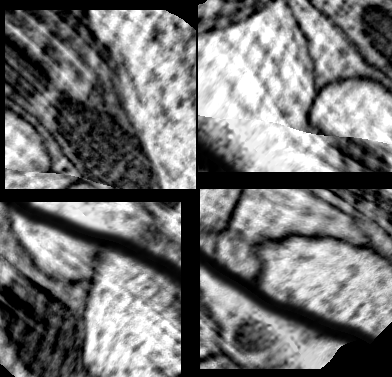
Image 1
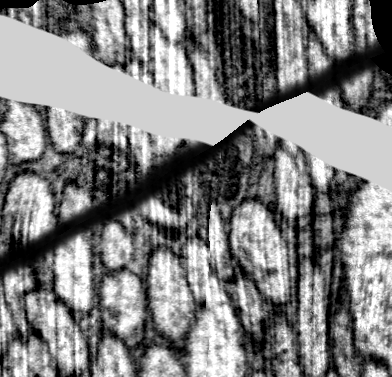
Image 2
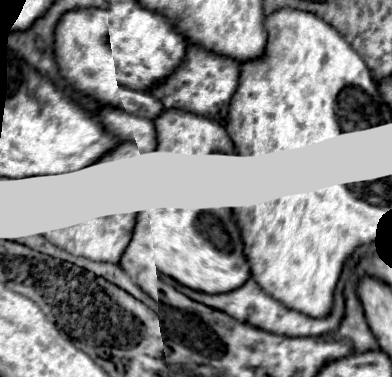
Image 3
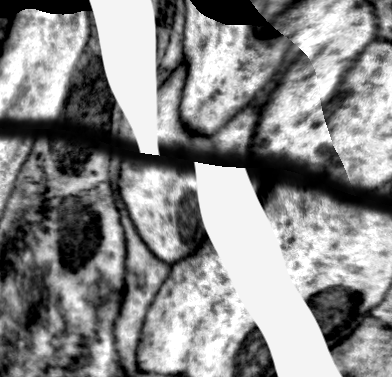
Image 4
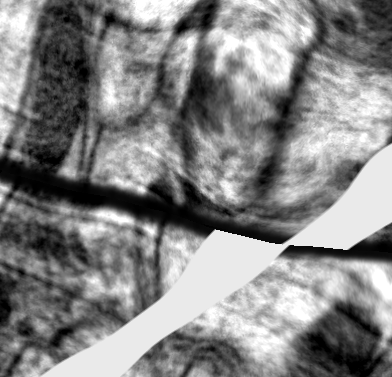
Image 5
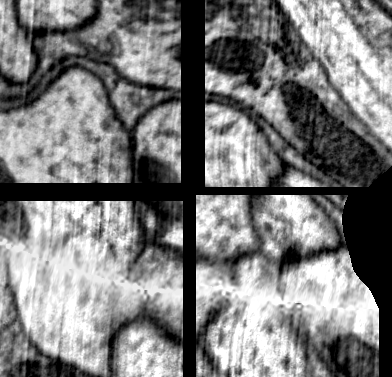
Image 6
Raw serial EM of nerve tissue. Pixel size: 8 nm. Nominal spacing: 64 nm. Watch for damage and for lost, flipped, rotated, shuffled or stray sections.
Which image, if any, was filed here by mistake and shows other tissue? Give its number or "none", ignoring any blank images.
2

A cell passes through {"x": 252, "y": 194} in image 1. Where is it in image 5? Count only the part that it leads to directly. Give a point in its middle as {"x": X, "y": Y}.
{"x": 123, "y": 91}

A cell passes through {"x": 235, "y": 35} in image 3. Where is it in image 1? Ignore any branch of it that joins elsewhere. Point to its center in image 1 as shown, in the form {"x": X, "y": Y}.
{"x": 131, "y": 334}

